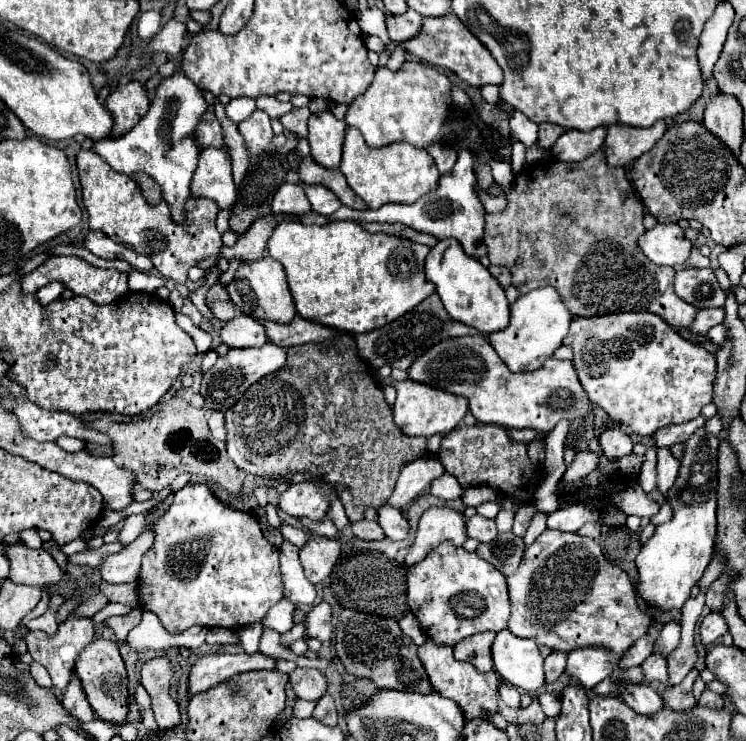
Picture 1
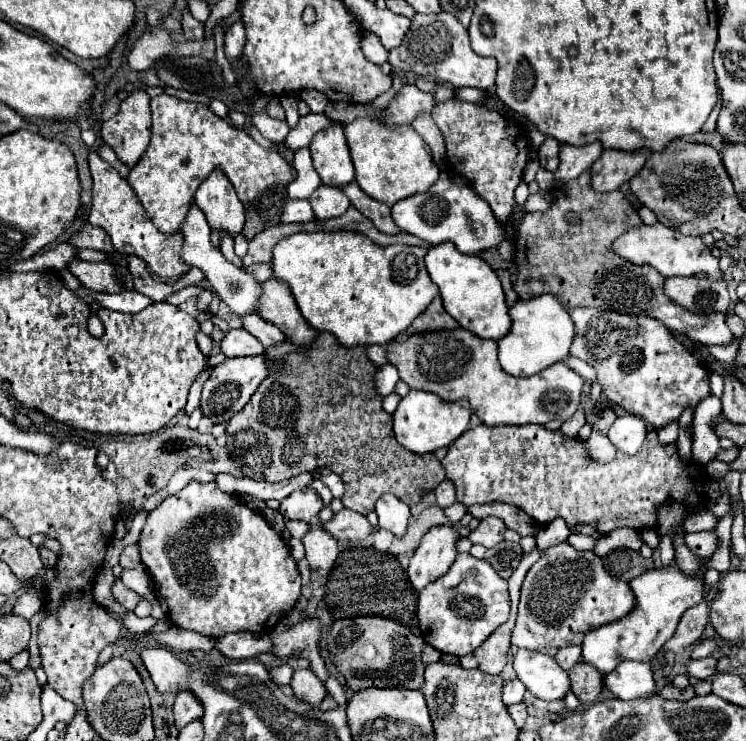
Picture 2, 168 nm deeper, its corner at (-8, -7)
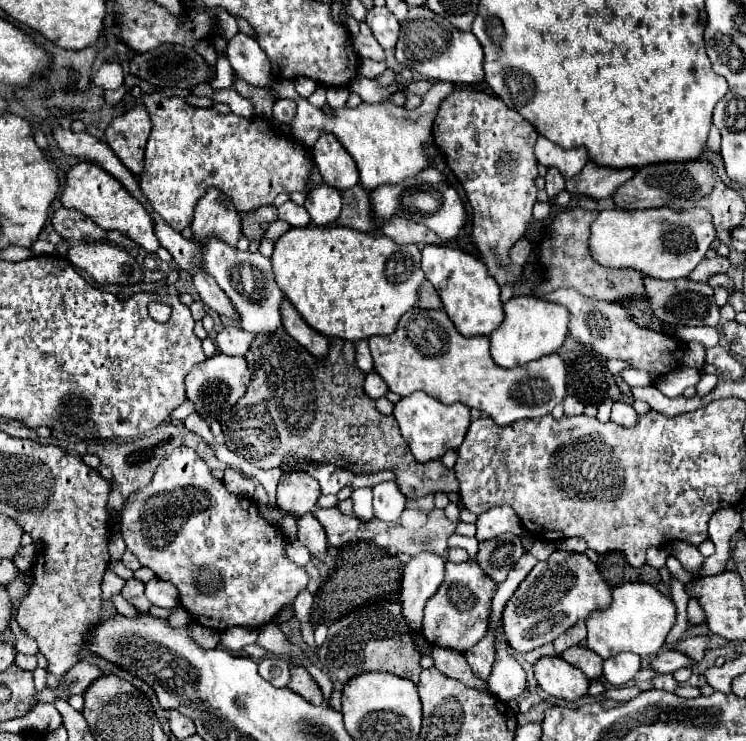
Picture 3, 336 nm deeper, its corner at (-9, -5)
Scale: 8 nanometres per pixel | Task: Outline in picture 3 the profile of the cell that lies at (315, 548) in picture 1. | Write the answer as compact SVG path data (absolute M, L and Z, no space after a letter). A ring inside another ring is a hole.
M305 513L297 519L297 539L311 551L315 559L323 559L327 553L327 535L313 513Z

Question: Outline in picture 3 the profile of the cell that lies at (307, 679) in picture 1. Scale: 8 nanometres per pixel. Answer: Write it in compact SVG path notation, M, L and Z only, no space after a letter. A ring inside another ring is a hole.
M293 665L291 667L291 679L287 683L287 687L291 691L295 691L297 695L301 695L303 699L307 699L313 705L323 705L323 695L319 685L313 681L313 677L307 673L305 667L301 665Z

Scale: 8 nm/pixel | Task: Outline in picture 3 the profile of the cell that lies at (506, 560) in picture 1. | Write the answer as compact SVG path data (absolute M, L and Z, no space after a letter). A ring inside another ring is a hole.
M503 533L503 537L481 541L475 561L487 577L491 577L495 583L503 583L507 579L507 573L521 555L523 555L521 539L513 533Z

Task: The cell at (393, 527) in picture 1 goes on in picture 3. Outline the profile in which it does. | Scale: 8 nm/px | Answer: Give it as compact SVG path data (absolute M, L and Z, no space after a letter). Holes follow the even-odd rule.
M385 481L373 487L373 509L375 517L381 521L399 521L405 509L405 495L401 493L395 481Z

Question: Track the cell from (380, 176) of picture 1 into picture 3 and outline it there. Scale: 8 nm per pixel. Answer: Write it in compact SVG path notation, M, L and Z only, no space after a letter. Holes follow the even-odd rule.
M433 83L433 87L423 95L423 101L417 109L407 111L405 107L399 107L391 101L381 103L361 103L353 109L347 107L350 94L345 87L331 87L327 89L327 105L333 111L327 115L323 109L313 107L307 99L297 99L297 113L293 121L289 123L293 135L307 147L313 147L319 135L333 133L341 145L349 151L349 155L355 159L361 183L367 191L377 189L379 185L395 185L401 183L407 177L415 177L421 169L429 167L429 159L425 155L425 143L433 143L431 137L431 125L435 119L435 113L439 111L441 99L445 99L453 91L451 83Z

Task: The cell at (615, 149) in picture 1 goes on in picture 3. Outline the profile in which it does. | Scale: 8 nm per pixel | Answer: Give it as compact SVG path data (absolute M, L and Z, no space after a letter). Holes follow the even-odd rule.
M587 161L587 165L581 169L579 175L571 177L571 181L565 183L565 189L573 195L585 195L591 199L605 199L611 197L619 185L629 181L635 175L633 169L611 169L611 167L599 167L593 161Z

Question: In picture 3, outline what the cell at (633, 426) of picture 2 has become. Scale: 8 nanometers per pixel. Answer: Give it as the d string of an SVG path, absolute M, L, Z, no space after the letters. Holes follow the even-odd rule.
M617 401L611 411L611 421L617 425L623 425L623 427L633 427L637 423L637 413L629 403Z

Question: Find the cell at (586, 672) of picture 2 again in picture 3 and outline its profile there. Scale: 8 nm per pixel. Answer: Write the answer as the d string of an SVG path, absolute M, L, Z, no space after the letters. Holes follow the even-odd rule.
M583 645L565 649L559 657L563 657L567 663L579 667L589 679L597 679L603 673L603 659L597 653L593 653L591 649L583 647Z

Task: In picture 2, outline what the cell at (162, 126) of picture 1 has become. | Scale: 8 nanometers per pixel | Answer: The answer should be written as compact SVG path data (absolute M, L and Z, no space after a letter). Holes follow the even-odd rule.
M192 201L190 203L190 211L182 223L182 229L184 233L184 249L182 249L182 259L188 263L188 265L194 265L194 267L200 267L206 275L206 279L212 283L212 287L216 289L218 297L234 311L234 313L240 313L240 315L246 315L246 313L254 313L256 309L256 301L260 299L260 283L244 273L242 267L234 267L232 263L228 263L224 259L224 255L214 249L214 245L210 243L210 227L206 223L206 217L202 215L202 211L198 209L198 205Z

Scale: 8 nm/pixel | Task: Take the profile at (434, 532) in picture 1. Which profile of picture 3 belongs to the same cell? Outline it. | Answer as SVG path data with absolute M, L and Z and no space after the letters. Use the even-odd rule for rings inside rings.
M429 551L411 557L403 567L401 607L411 633L421 633L423 607L437 593L445 573L445 559Z

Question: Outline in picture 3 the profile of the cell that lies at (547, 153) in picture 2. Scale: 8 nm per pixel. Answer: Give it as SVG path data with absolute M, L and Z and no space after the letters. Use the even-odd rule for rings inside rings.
M549 169L549 173L547 173L547 177L545 177L545 181L547 181L547 195L549 195L549 201L553 203L553 199L565 189L565 179L563 179L563 175L559 173L559 169Z

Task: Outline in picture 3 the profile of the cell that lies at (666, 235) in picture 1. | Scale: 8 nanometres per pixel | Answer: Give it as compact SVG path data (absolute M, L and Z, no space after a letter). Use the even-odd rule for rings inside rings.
M643 209L643 211L601 211L591 223L591 257L611 269L635 269L645 277L679 279L689 275L709 251L717 231L707 209Z

